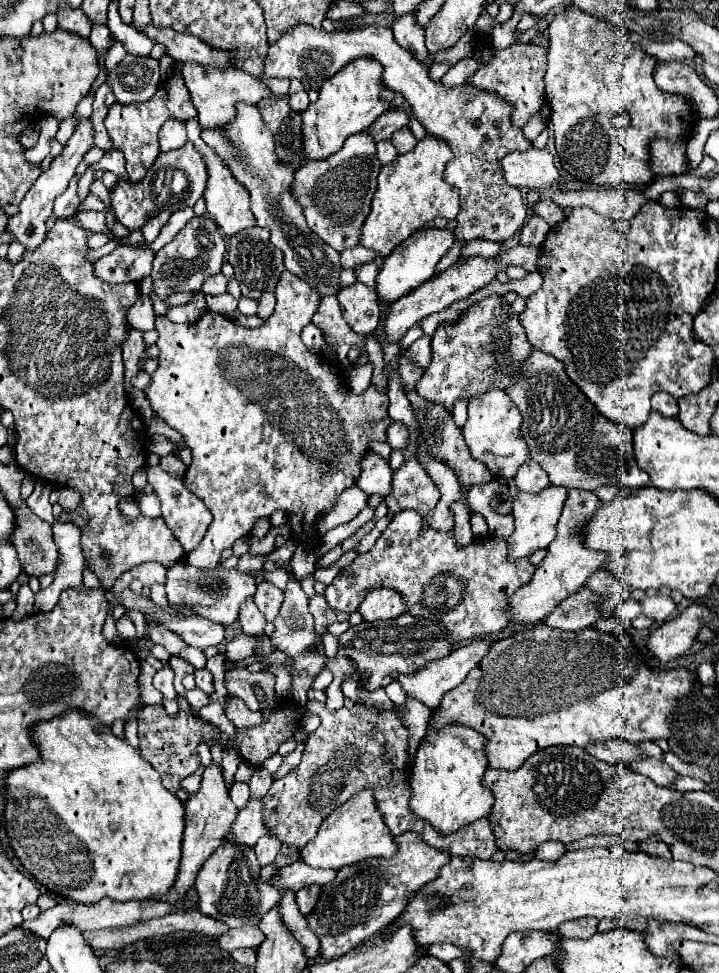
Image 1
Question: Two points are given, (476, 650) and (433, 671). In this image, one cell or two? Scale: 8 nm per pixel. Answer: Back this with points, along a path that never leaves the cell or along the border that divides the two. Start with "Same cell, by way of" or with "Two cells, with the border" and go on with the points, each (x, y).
Same cell, by way of (454, 659)

